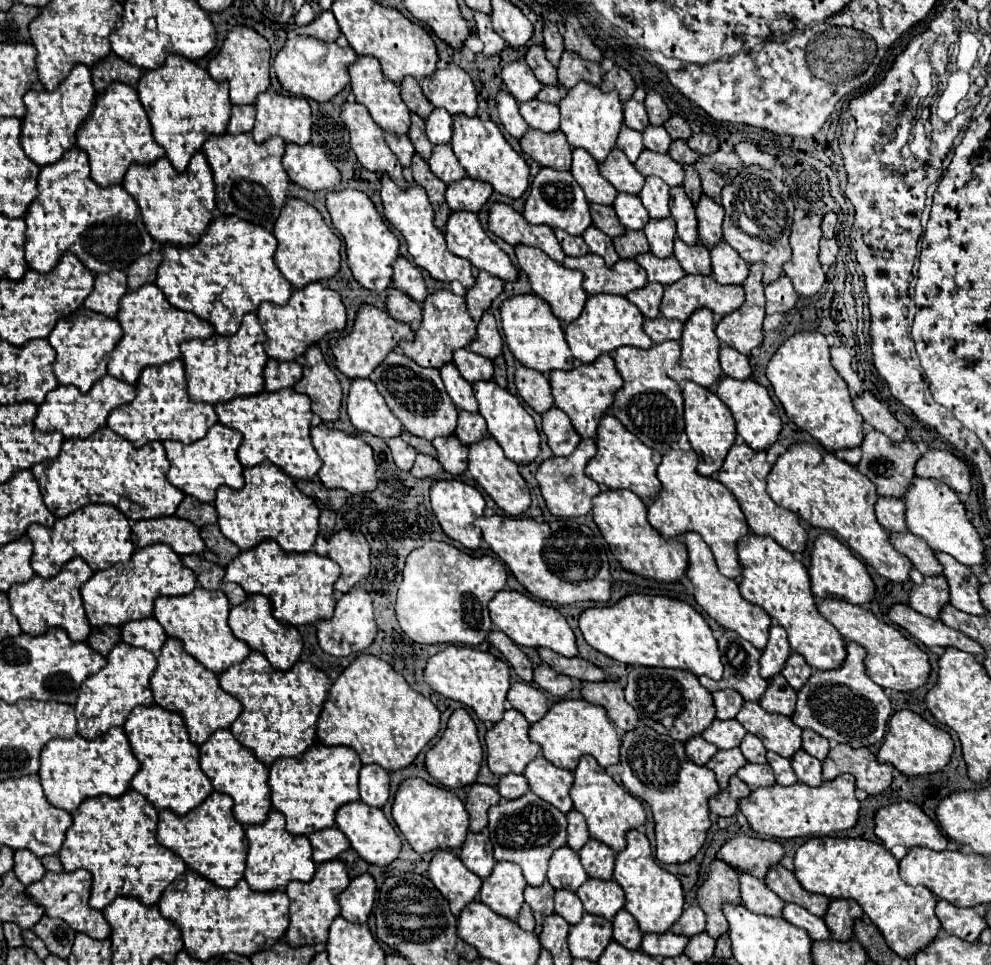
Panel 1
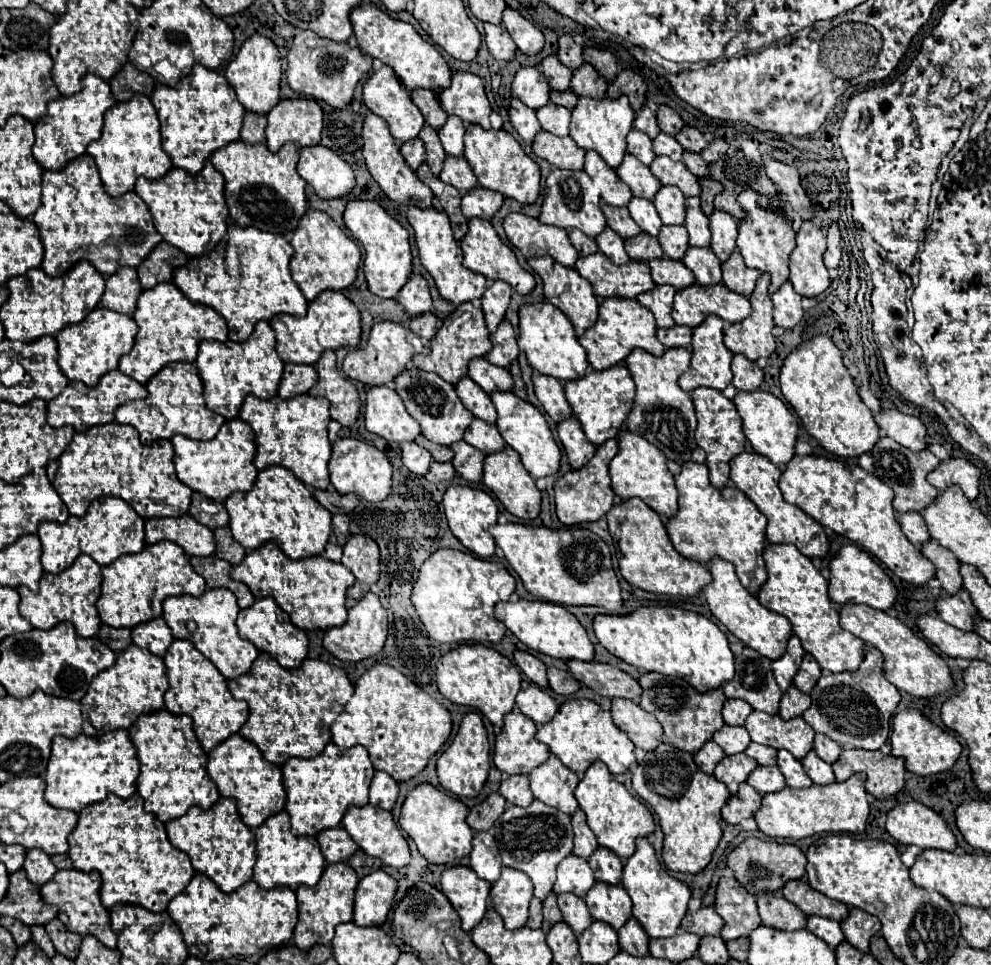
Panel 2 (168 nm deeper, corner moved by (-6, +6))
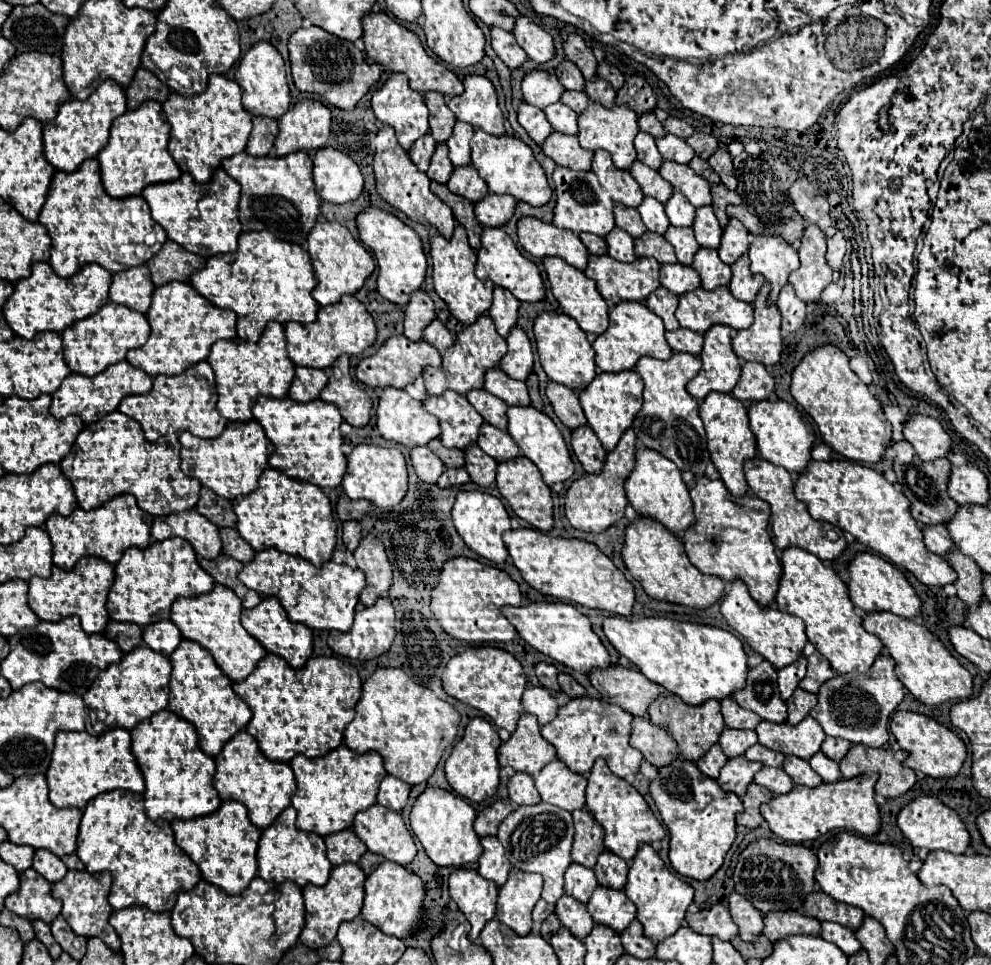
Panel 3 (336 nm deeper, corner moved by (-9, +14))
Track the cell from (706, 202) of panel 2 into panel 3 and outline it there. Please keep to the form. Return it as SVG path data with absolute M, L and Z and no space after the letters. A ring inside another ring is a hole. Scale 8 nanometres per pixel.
M711 184L711 196L713 196L713 210L715 210L715 216L717 216L717 220L719 220L719 224L721 226L725 226L727 224L727 214L725 214L725 208L729 206L729 204L739 204L741 202L741 198L737 196L737 192L735 190L729 190L727 186L723 186L723 184Z

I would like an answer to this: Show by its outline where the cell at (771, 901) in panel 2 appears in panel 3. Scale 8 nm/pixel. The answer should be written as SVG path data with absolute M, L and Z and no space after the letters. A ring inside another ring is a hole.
M799 910L769 912L763 916L763 922L765 922L763 934L771 942L777 942L789 934L819 934L821 932L819 920L807 914L801 914Z

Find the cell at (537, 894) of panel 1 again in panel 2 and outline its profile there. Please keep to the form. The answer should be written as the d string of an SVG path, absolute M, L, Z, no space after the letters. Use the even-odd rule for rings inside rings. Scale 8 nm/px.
M550 892L548 898L544 900L544 924L542 924L542 930L548 932L558 920L562 920L562 914L560 914L560 910L556 906L556 894Z

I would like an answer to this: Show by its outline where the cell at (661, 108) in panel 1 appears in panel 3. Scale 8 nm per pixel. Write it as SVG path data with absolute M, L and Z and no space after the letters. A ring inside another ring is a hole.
M667 116L667 120L663 120L663 128L669 132L669 134L675 134L679 138L687 138L693 134L693 126L689 126L687 122L675 118L675 116Z

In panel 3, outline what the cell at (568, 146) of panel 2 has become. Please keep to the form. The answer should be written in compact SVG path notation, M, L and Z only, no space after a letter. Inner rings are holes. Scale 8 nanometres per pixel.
M551 132L541 148L559 166L567 166L573 170L591 170L593 152L581 148L577 136Z

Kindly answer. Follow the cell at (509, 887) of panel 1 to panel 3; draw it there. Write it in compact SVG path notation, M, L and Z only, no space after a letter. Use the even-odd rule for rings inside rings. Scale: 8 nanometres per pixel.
M511 868L505 886L499 888L497 920L507 924L517 934L525 936L531 932L531 910L541 896L543 878L541 874L529 874Z

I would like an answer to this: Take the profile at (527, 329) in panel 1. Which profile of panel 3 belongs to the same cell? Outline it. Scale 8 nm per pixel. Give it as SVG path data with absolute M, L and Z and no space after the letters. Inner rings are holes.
M541 312L533 322L533 332L537 340L537 354L541 360L543 370L547 372L549 380L565 384L573 390L583 390L589 386L589 382L597 376L595 372L595 352L585 336L585 332L579 328L573 318L561 312Z

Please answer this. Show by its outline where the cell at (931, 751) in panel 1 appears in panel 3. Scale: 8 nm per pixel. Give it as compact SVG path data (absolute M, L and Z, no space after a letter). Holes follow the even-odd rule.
M899 710L899 712L895 712L895 716L891 720L891 732L897 738L901 750L909 752L903 764L913 770L921 770L927 776L933 776L933 778L955 776L965 762L965 756L967 756L965 742L957 734L953 734L949 728L941 726L939 722L935 722L929 716Z

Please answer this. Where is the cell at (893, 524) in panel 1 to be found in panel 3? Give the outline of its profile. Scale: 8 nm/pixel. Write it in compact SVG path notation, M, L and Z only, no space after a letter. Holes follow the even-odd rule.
M927 524L927 526L923 526L923 542L931 552L935 552L939 556L943 556L943 554L947 554L949 550L955 548L953 540L947 534L945 524Z

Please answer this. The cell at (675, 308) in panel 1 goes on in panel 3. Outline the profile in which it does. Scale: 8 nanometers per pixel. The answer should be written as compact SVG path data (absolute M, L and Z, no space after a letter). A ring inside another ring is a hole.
M727 286L717 290L691 290L679 296L675 318L683 328L703 334L713 324L727 324L735 330L749 328L753 322L753 306L737 300Z

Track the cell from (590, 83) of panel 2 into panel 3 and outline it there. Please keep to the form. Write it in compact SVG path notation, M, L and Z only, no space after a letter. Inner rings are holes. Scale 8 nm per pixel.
M599 76L585 82L585 94L591 100L595 100L595 102L603 102L605 108L611 108L615 104L615 90L613 90L613 86L607 80L599 78Z

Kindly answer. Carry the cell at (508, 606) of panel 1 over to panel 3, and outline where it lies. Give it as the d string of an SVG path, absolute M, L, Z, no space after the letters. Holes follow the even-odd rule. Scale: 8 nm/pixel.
M529 602L521 606L503 606L501 614L515 626L515 630L521 634L521 638L543 652L545 656L577 670L577 672L589 672L595 668L607 668L611 664L609 654L605 646L601 644L599 636L593 632L591 622L587 616L583 616L573 604L565 602Z

